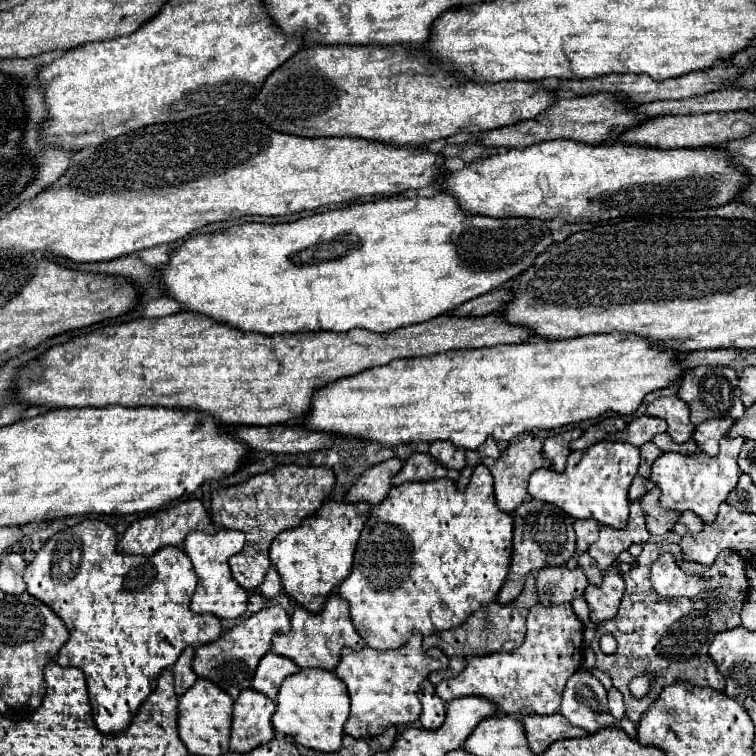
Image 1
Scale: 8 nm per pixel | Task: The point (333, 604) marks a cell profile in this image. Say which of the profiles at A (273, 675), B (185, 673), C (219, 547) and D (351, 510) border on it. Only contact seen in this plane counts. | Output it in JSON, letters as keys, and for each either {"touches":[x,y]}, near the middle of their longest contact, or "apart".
{"A":{"touches":[286,657]},"B":"apart","C":"apart","D":{"touches":[317,611]}}

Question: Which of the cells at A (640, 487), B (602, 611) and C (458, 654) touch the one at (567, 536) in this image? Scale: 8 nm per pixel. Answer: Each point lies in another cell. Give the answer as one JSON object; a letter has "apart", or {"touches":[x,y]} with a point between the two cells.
{"A":"apart","B":"apart","C":{"touches":[518,594]}}

